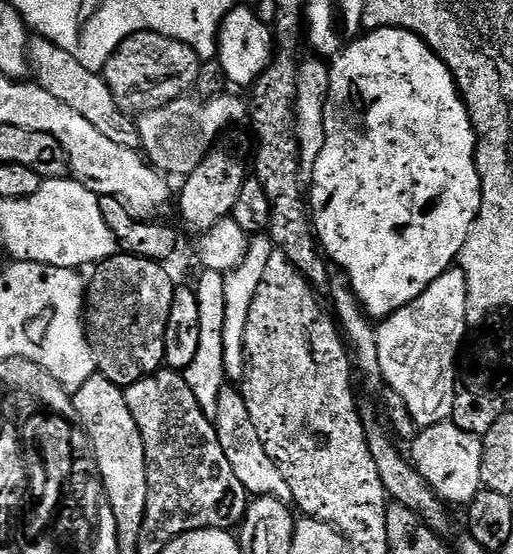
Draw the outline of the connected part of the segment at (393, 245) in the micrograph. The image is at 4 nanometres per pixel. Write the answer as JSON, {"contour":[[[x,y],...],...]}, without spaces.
{"contour":[[[376,28],[362,35],[366,36],[352,41],[350,45],[346,44],[330,64],[330,92],[326,96],[324,118],[326,137],[324,150],[320,150],[320,158],[316,158],[316,166],[308,176],[308,211],[314,235],[329,263],[348,277],[349,287],[358,295],[358,301],[365,308],[366,315],[375,322],[382,322],[393,312],[411,307],[414,300],[420,298],[432,286],[432,282],[436,282],[436,278],[455,267],[460,250],[468,238],[468,230],[472,230],[478,217],[482,183],[474,161],[474,127],[449,66],[419,36],[403,28]]]}

